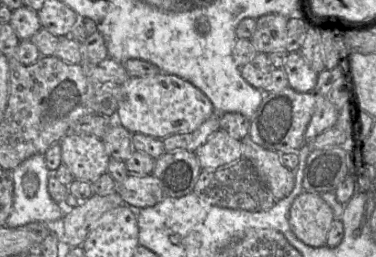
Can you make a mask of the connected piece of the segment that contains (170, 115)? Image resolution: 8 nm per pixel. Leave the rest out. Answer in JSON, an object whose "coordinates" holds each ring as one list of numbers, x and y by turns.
{"coordinates":[[159,73,132,76,122,86,122,100,115,113,115,121,134,133,144,133,159,139,188,133,197,129,214,113,209,98,189,81,173,74]]}

